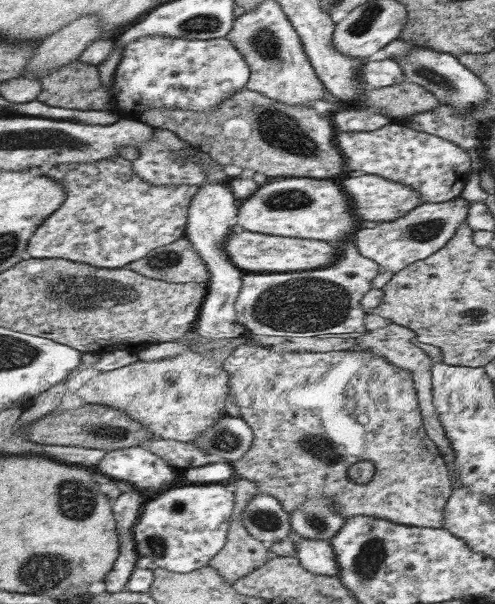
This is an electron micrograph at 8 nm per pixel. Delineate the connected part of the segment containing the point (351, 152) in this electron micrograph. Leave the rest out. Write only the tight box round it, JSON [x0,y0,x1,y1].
[337,121,470,204]

